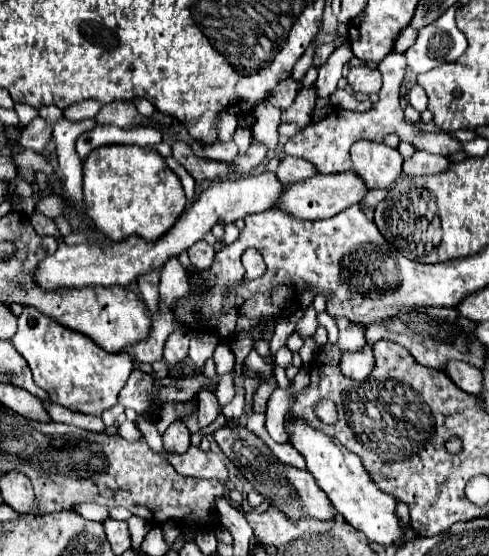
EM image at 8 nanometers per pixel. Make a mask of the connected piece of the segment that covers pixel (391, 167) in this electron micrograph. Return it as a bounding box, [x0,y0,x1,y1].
[351,140,403,190]

